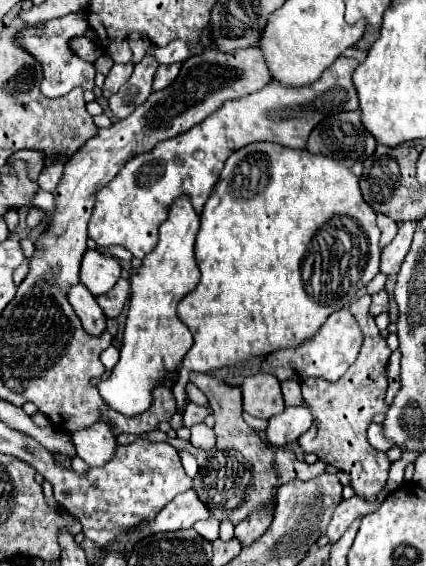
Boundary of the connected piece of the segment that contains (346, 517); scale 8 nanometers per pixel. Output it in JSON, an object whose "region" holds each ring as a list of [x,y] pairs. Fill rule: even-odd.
{"region":[[[352,496],[350,500],[342,500],[342,502],[336,506],[336,510],[334,510],[334,514],[332,514],[332,520],[330,520],[328,528],[326,528],[326,536],[328,536],[330,544],[338,542],[338,538],[348,530],[348,526],[350,526],[360,514],[370,514],[370,512],[374,512],[378,506],[380,506],[380,500],[378,500],[376,504],[368,504],[366,500],[362,500],[362,498],[358,498],[358,496]]]}

